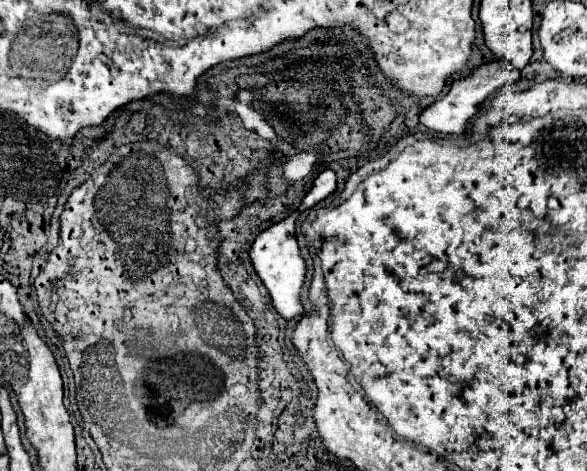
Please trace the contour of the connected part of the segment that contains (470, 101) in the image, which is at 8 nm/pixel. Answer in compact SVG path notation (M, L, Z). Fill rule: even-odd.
M492 61L492 63L486 63L486 65L480 65L478 69L474 69L472 75L464 77L464 79L458 79L450 85L450 91L440 97L438 101L434 101L430 107L426 107L422 113L420 113L420 121L428 127L428 129L434 129L434 131L440 131L440 133L464 133L466 131L466 125L468 121L478 113L480 105L496 91L500 91L504 85L508 83L516 83L520 79L520 71L510 67L506 61Z

